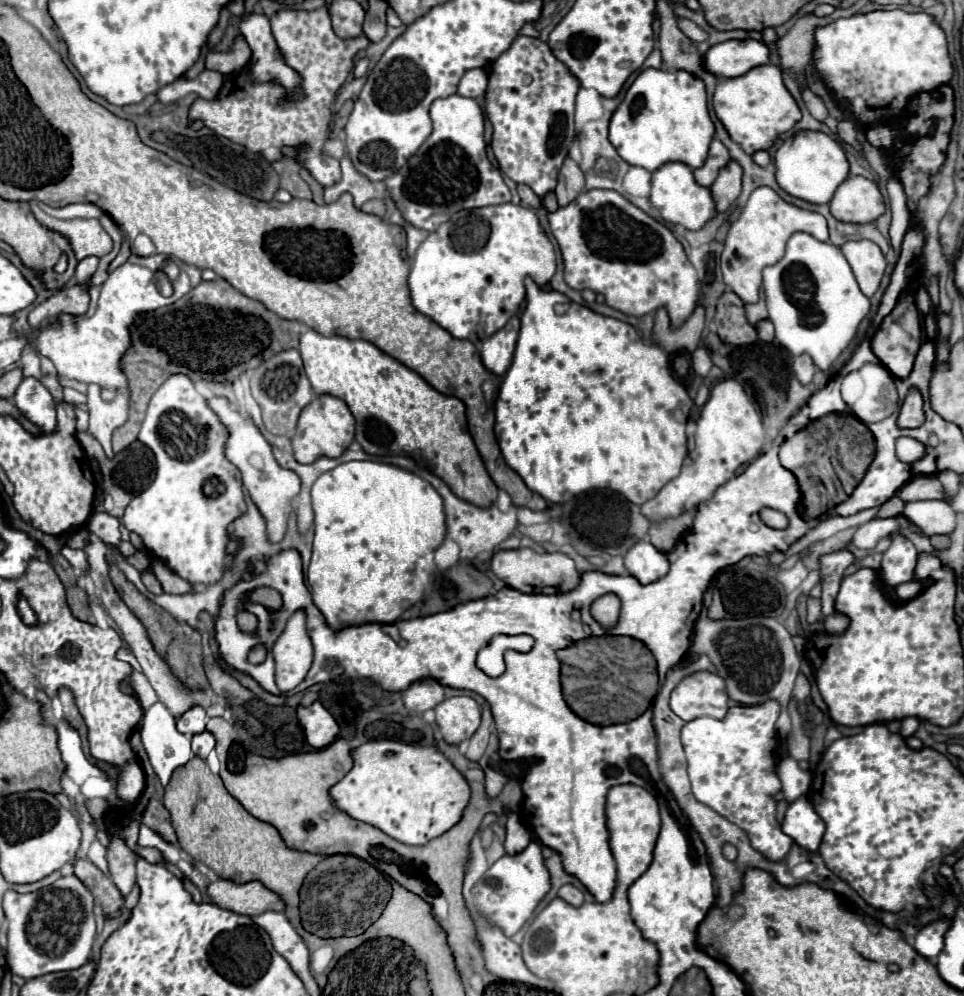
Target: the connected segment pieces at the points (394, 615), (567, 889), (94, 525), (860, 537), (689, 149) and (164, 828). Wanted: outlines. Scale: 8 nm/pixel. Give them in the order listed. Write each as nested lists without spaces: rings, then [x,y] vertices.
[[[354,460],[338,464],[314,482],[312,506],[316,536],[306,578],[314,604],[332,628],[366,622],[392,624],[406,608],[424,598],[430,586],[430,574],[436,570],[434,550],[444,538],[444,506],[432,484],[392,464]]]
[[[564,884],[564,886],[558,890],[558,896],[560,896],[562,900],[566,900],[568,904],[572,904],[572,906],[580,906],[580,904],[584,902],[582,892],[580,892],[576,886],[572,886],[572,884]]]
[[[96,512],[90,520],[90,532],[96,534],[102,542],[106,544],[120,544],[120,520],[106,514],[106,512]]]
[[[894,516],[894,518],[876,518],[876,520],[870,520],[866,524],[862,524],[854,538],[852,538],[852,544],[856,548],[862,548],[862,550],[872,550],[880,538],[886,538],[886,536],[892,536],[896,534],[898,530],[902,528],[908,528],[910,526],[910,520],[906,516]]]
[[[644,70],[628,88],[622,104],[610,120],[610,142],[618,154],[632,166],[642,166],[650,172],[668,160],[680,160],[690,168],[700,168],[708,156],[708,146],[714,138],[714,122],[708,114],[708,100],[704,82],[686,70]]]
[[[152,798],[148,802],[148,808],[144,812],[144,820],[142,820],[146,826],[150,826],[152,830],[160,832],[168,842],[176,842],[176,834],[174,834],[174,828],[172,828],[172,822],[170,822],[170,814],[168,810],[164,808],[164,804],[156,798]]]

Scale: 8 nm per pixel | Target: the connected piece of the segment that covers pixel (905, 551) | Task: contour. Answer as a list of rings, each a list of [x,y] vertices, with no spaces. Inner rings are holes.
[[[892,536],[890,548],[882,554],[882,566],[880,566],[880,578],[888,586],[898,586],[902,582],[914,582],[916,580],[916,562],[918,562],[918,550],[914,544],[902,536]]]

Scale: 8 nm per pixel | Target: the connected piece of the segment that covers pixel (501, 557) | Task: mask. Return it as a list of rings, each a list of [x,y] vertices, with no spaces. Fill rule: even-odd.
[[[516,548],[516,550],[502,550],[496,552],[490,564],[482,564],[482,570],[490,568],[500,580],[508,586],[526,592],[526,594],[556,594],[556,592],[570,592],[580,582],[580,572],[574,566],[574,560],[566,554],[536,554],[530,548]]]

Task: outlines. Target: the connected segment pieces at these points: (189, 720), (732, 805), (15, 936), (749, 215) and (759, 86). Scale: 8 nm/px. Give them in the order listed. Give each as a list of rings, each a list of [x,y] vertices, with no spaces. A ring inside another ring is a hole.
[[[196,706],[192,710],[188,710],[180,720],[176,720],[176,728],[182,732],[182,734],[202,734],[206,730],[206,724],[208,724],[208,716],[204,712],[204,708]]]
[[[766,700],[756,706],[732,706],[722,720],[694,718],[682,728],[682,746],[696,800],[746,830],[752,846],[774,862],[780,862],[792,846],[792,838],[782,832],[776,820],[774,796],[780,792],[780,780],[774,774],[778,744],[774,722],[778,714],[780,704]]]
[[[76,876],[60,878],[52,886],[32,894],[18,894],[14,890],[6,892],[4,914],[8,920],[8,970],[30,980],[42,974],[76,970],[84,966],[90,960],[96,936],[92,908],[92,894]]]
[[[768,186],[756,188],[750,194],[740,218],[730,226],[726,242],[724,242],[724,250],[720,254],[722,278],[726,286],[730,286],[730,290],[742,298],[744,304],[758,302],[760,286],[762,286],[762,268],[768,264],[776,264],[784,256],[786,240],[794,232],[808,232],[814,238],[828,242],[828,224],[822,214],[808,212],[794,204],[784,202]]]
[[[762,64],[738,78],[724,78],[714,92],[714,110],[728,130],[730,138],[754,154],[758,150],[770,150],[782,132],[788,132],[800,120],[798,104],[782,82],[782,70],[774,64]]]

